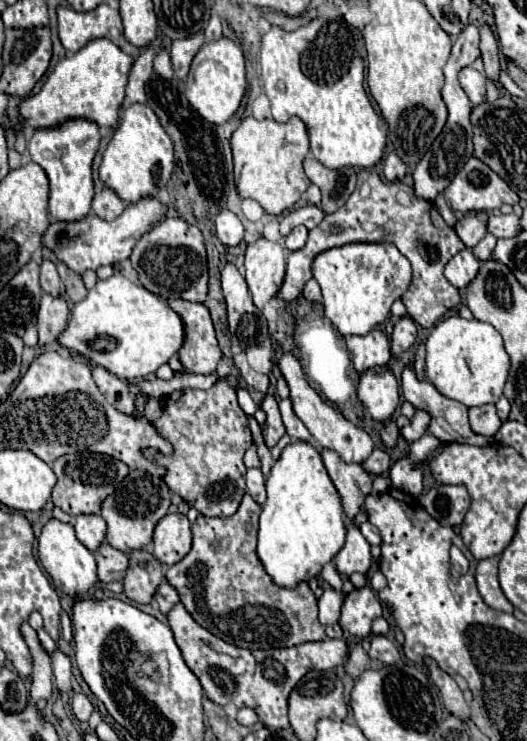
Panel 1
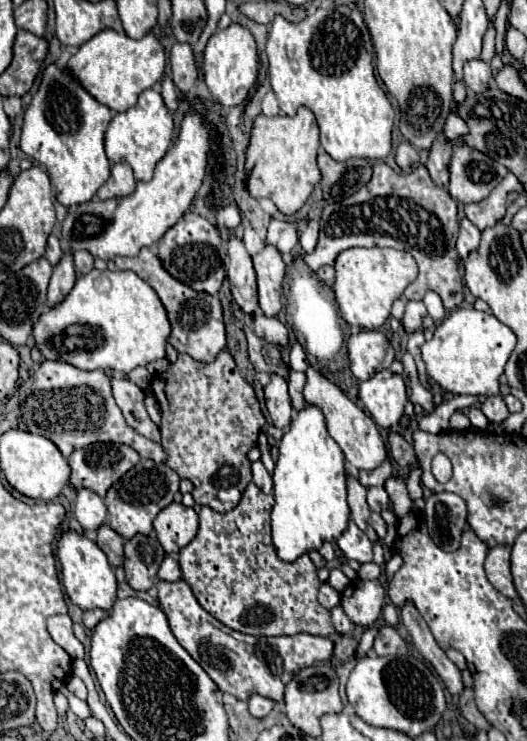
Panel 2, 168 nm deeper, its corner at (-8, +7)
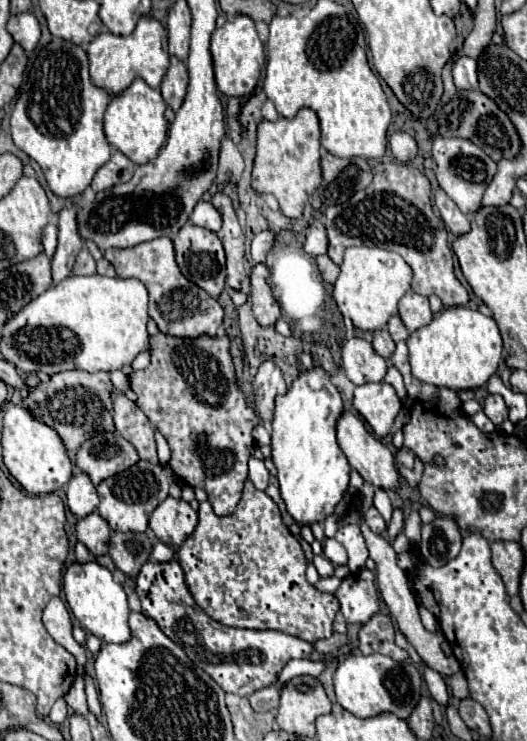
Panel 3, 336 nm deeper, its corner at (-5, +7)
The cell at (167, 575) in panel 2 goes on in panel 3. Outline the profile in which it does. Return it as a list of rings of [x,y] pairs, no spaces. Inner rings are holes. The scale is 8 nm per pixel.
[[[154,541],[154,547],[152,547],[152,553],[150,553],[150,559],[152,561],[172,561],[174,559],[174,549],[162,541]]]

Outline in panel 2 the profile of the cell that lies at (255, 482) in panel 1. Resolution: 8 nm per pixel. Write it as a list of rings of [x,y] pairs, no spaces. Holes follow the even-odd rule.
[[[255,461],[251,465],[251,469],[253,469],[253,483],[265,493],[273,493],[273,479],[271,479],[269,471],[265,469],[265,465],[261,461]]]

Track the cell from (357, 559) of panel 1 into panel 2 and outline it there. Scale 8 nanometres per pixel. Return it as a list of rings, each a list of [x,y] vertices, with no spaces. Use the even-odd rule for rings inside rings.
[[[349,521],[349,527],[337,539],[337,545],[343,551],[345,559],[355,559],[359,563],[373,561],[373,543],[353,521]]]

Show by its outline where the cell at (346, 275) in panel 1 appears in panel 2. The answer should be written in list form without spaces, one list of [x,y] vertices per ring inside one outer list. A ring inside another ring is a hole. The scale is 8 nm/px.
[[[353,247],[349,251],[341,251],[335,259],[335,297],[339,303],[341,317],[349,325],[357,325],[361,329],[379,329],[391,315],[391,305],[399,299],[409,283],[417,279],[417,263],[413,255],[397,249],[365,249]]]

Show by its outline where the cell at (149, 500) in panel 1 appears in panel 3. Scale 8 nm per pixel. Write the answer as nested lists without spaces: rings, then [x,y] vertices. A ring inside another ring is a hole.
[[[138,461],[134,467],[104,479],[96,489],[100,495],[98,511],[114,531],[146,531],[150,513],[168,497],[168,487],[174,483],[174,473],[168,465],[152,465]]]

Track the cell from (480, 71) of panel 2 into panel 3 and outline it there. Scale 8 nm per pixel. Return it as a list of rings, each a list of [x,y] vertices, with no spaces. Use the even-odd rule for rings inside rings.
[[[458,57],[452,69],[452,77],[454,77],[454,85],[458,89],[478,89],[478,69],[476,69],[476,59],[472,57]]]

